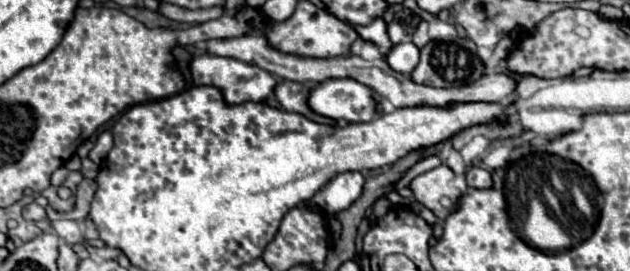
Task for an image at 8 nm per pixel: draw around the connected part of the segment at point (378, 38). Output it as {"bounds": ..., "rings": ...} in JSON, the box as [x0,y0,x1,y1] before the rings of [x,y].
{"bounds":[351,19,393,57],"rings":[[[375,19],[371,25],[365,25],[365,27],[361,27],[361,25],[351,25],[351,27],[353,27],[363,39],[375,43],[375,45],[379,47],[381,57],[385,57],[385,55],[389,53],[389,49],[393,47],[393,43],[391,43],[391,39],[389,39],[389,35],[387,35],[387,25],[385,25],[383,19]]]}

